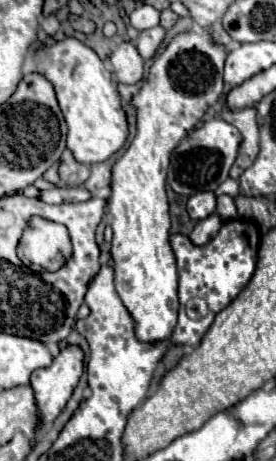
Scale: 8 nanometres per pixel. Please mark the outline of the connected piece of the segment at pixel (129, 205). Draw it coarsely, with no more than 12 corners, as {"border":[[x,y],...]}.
{"border":[[185,31],[131,97],[113,163],[115,289],[141,341],[177,325],[165,175],[223,97],[227,51]]}

